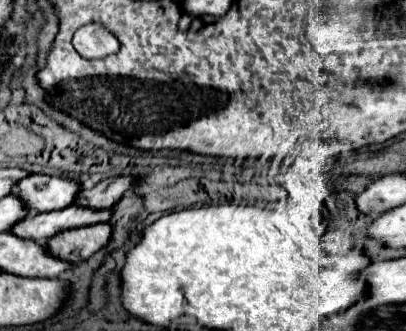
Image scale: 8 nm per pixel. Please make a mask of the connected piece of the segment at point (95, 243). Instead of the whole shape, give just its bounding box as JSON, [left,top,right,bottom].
[47,224,111,264]

